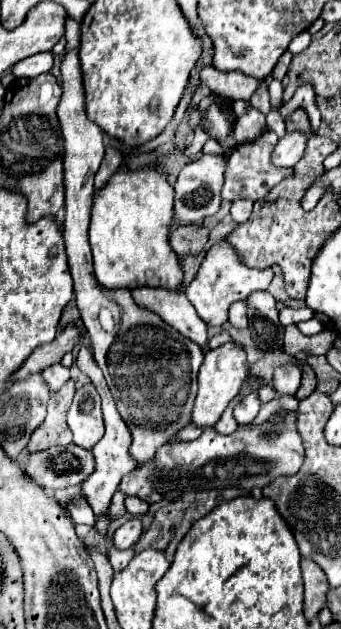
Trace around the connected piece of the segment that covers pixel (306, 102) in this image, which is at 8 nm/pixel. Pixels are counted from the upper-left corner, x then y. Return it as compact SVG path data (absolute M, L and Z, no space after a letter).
M304 84L296 90L296 94L286 102L286 104L298 104L300 108L304 108L310 116L310 122L312 122L312 130L316 132L316 128L320 126L320 110L316 106L316 94L312 90L310 84Z

